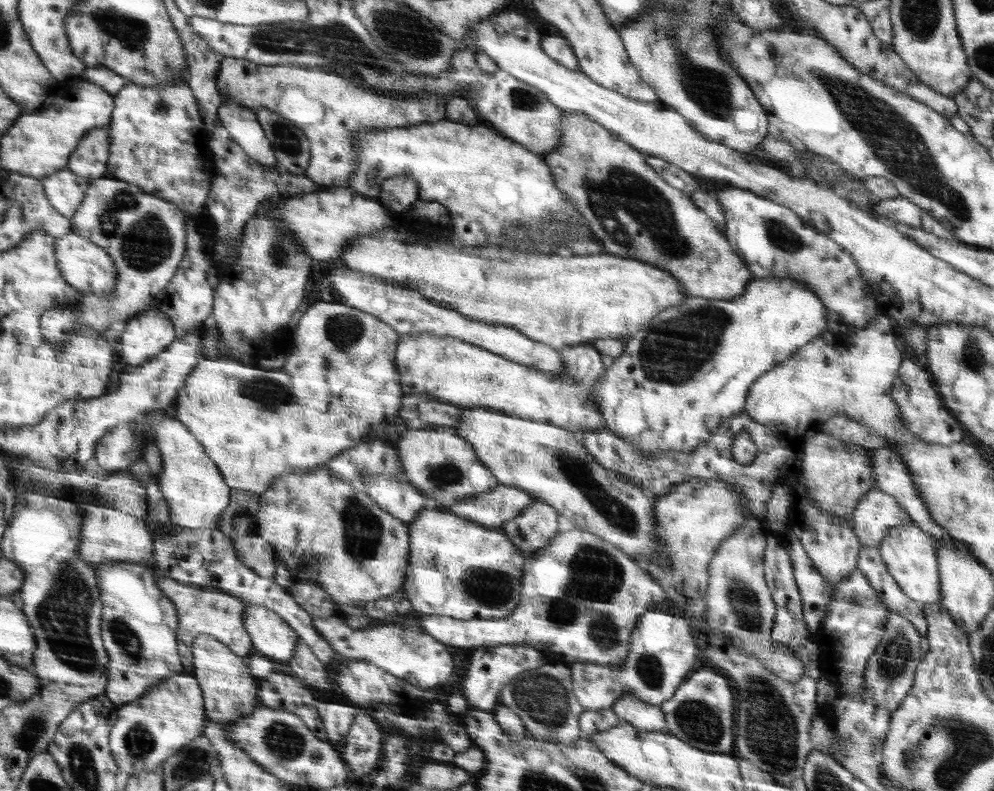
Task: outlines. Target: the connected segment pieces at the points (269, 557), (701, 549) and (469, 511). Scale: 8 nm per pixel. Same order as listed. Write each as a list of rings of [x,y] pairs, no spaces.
[[[257,533],[250,536],[232,538],[234,552],[240,562],[254,569],[260,576],[272,579],[276,574],[276,564],[271,546]]]
[[[690,479],[673,488],[669,494],[657,497],[658,535],[661,546],[666,547],[666,555],[674,569],[662,569],[656,564],[642,564],[653,578],[664,587],[666,598],[672,608],[682,612],[682,618],[704,618],[708,609],[709,563],[720,548],[722,541],[736,534],[753,519],[754,512],[746,509],[745,492],[742,487],[734,487],[732,482],[723,480]]]
[[[497,483],[493,490],[436,508],[446,510],[458,518],[500,528],[523,513],[533,498],[524,490]]]

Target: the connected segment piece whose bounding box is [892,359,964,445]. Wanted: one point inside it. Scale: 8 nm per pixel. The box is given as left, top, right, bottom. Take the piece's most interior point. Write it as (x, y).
(922, 414)

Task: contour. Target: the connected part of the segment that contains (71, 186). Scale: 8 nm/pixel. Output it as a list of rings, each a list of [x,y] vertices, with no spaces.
[[[64,168],[47,176],[43,183],[54,208],[71,218],[84,200],[90,181]]]

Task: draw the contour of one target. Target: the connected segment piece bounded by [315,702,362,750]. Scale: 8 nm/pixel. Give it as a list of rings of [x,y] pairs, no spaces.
[[[316,702],[316,710],[320,715],[324,730],[327,732],[327,738],[336,748],[339,750],[341,746],[342,737],[345,732],[350,730],[350,726],[353,725],[356,714],[362,710],[362,708],[354,708],[354,706],[348,706],[348,704],[340,704],[340,702]]]

